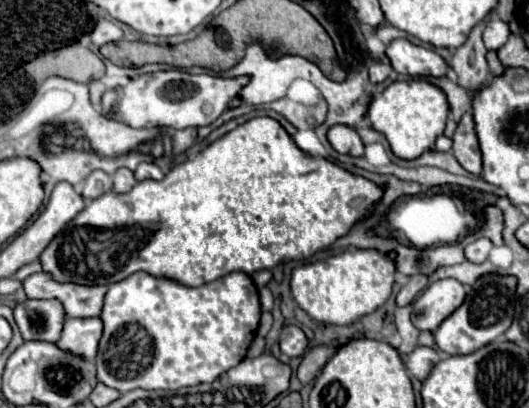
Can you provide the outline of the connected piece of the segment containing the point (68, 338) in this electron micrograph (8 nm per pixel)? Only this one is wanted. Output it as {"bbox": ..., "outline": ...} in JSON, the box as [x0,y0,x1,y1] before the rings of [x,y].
{"bbox":[56,319,102,361],"outline":[[[66,319],[64,329],[56,345],[72,355],[92,361],[98,351],[98,341],[102,335],[100,319]]]}

